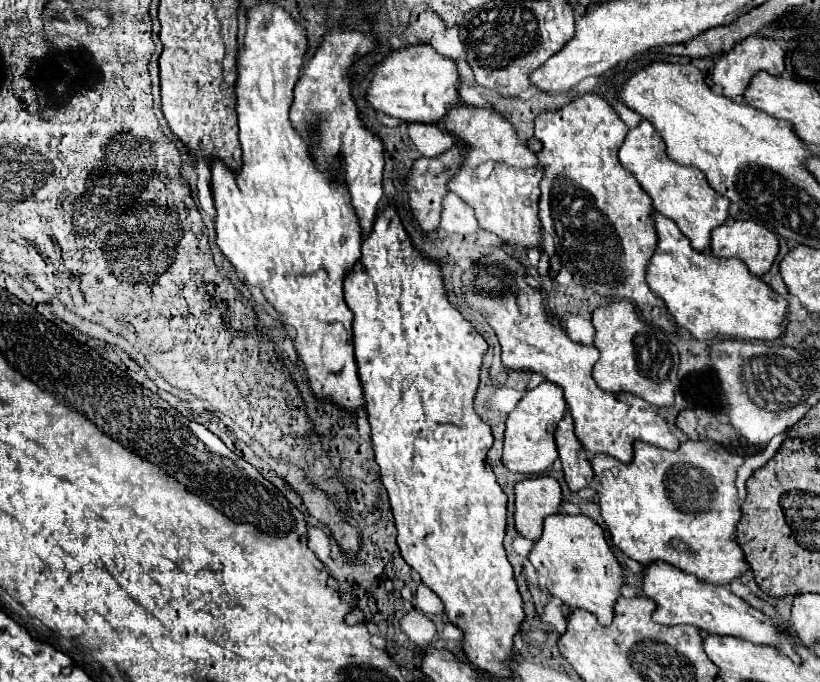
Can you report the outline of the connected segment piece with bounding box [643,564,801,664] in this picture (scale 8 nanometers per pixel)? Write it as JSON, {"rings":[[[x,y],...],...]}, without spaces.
{"rings":[[[651,564],[643,574],[643,592],[657,604],[657,612],[653,620],[663,626],[677,626],[677,624],[691,624],[701,628],[707,634],[719,636],[735,636],[749,640],[753,644],[767,644],[789,656],[795,664],[801,664],[801,656],[797,654],[795,644],[801,642],[799,636],[793,632],[789,622],[777,624],[773,618],[765,616],[761,610],[747,604],[743,598],[735,596],[729,586],[713,586],[697,580],[697,576],[689,576],[669,564]]]}

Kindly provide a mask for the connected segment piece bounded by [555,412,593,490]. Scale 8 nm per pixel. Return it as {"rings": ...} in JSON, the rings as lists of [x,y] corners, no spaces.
{"rings":[[[569,412],[563,416],[561,424],[557,424],[555,440],[557,440],[559,458],[563,462],[563,472],[565,472],[565,480],[569,488],[571,490],[585,488],[593,480],[593,468],[591,468],[587,450],[579,444],[575,436],[573,418]]]}

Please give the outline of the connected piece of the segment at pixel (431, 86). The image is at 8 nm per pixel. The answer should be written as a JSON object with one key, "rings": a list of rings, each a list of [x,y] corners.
{"rings":[[[417,44],[387,56],[387,60],[379,66],[379,72],[373,74],[367,100],[377,112],[399,118],[403,122],[437,124],[437,120],[441,122],[445,114],[459,104],[459,84],[461,82],[455,60],[437,54],[429,44]]]}

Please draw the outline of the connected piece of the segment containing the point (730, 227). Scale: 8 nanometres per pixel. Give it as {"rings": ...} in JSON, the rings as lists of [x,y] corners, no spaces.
{"rings":[[[737,220],[737,222],[723,224],[713,230],[711,252],[719,258],[739,258],[749,266],[751,274],[763,276],[765,272],[769,272],[771,264],[775,262],[775,258],[779,254],[779,240],[773,232],[769,232],[765,226],[761,226],[753,220]]]}

